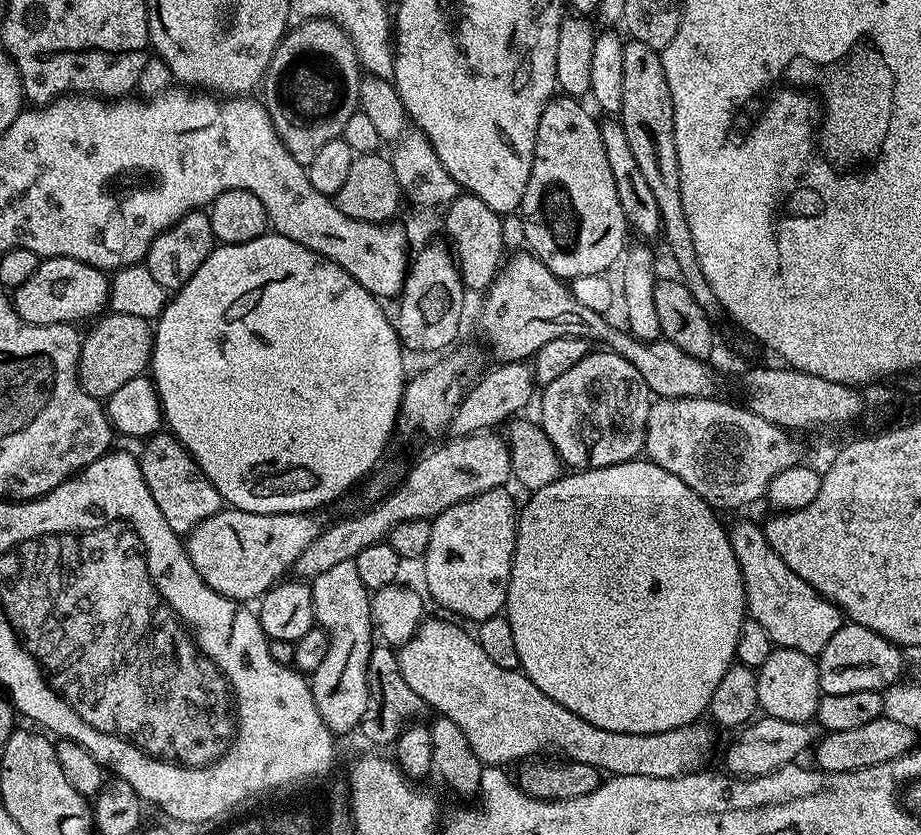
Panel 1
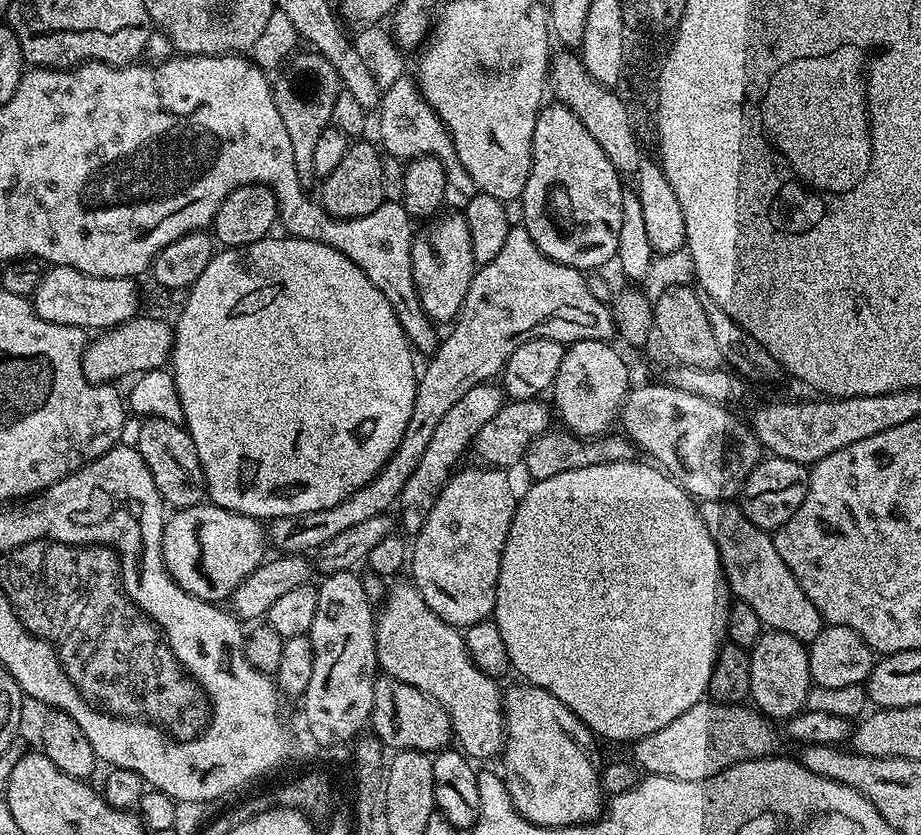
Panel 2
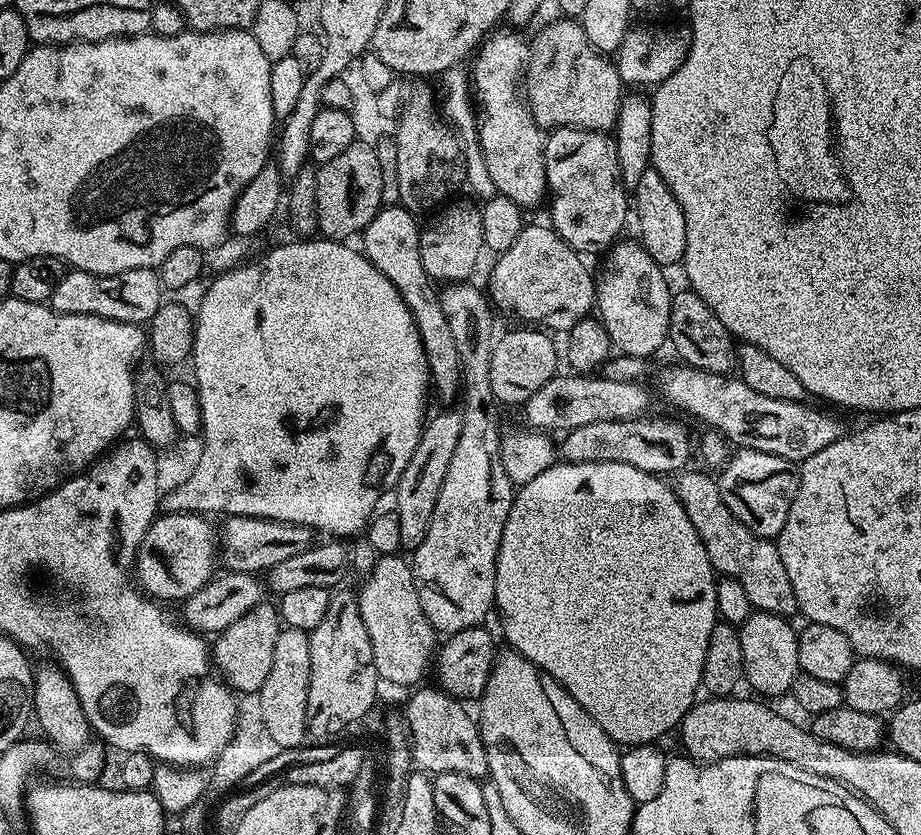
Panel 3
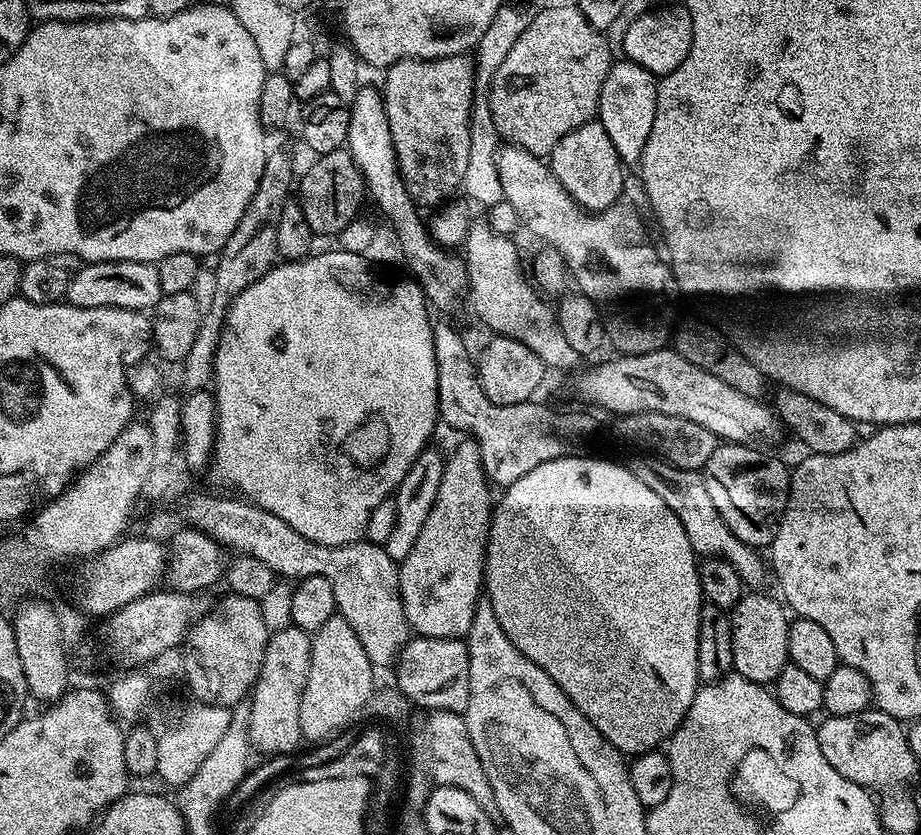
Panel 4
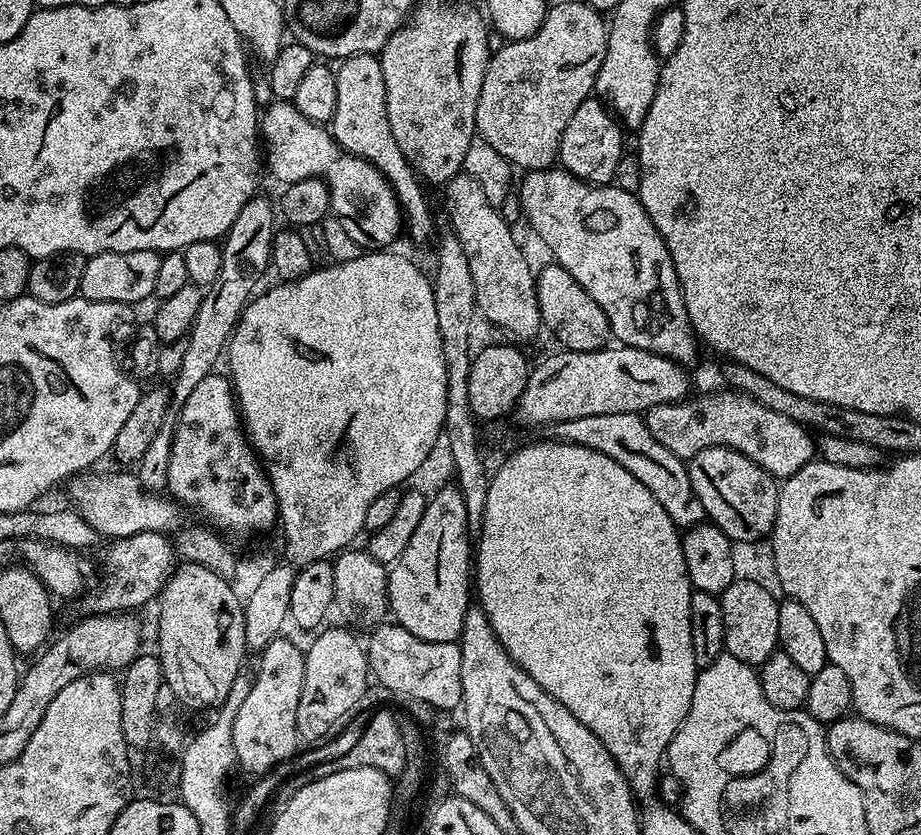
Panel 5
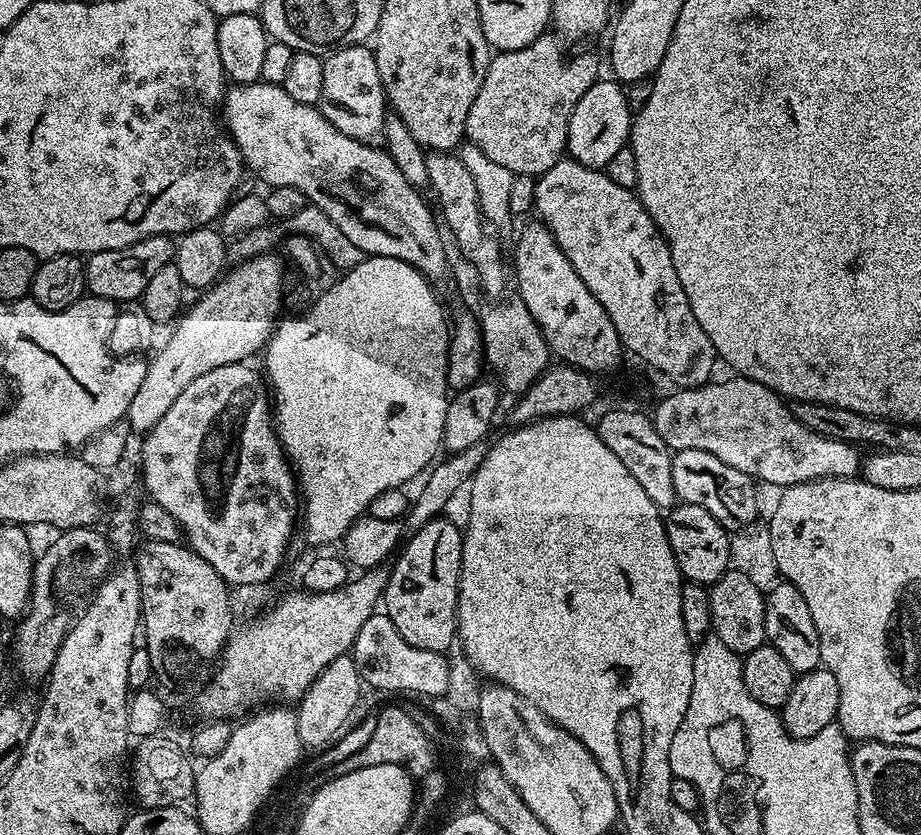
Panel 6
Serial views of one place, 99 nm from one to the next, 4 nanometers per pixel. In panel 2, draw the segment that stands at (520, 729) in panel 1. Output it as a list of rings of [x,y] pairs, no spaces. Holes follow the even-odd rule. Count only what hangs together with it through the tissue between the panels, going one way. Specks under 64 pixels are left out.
[[[411,582],[391,585],[374,619],[379,671],[437,700],[446,714],[450,714],[455,743],[465,756],[476,762],[499,757],[506,743],[502,688],[493,677],[476,667],[468,652],[465,633],[438,618]],[[711,698],[690,706],[686,714],[678,714],[670,726],[654,730],[646,738],[631,745],[631,763],[650,776],[678,778],[682,782],[702,782],[714,774],[736,768],[748,760],[771,757],[780,744],[777,725],[763,712],[744,704],[718,704]]]

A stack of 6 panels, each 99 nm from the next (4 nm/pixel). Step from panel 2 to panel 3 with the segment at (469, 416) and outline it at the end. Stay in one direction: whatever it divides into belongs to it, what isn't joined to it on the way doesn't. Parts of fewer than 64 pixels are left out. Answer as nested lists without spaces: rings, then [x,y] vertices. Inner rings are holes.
[[[440,412],[429,419],[420,433],[420,441],[402,474],[402,478],[394,489],[396,504],[394,511],[398,514],[398,527],[402,529],[401,549],[411,554],[418,546],[422,546],[422,538],[426,538],[426,530],[430,530],[430,518],[434,518],[434,506],[438,506],[438,494],[442,490],[442,482],[446,482],[446,470],[450,470],[450,457],[454,454],[454,446],[458,446],[458,434],[462,434],[462,418],[460,412]]]

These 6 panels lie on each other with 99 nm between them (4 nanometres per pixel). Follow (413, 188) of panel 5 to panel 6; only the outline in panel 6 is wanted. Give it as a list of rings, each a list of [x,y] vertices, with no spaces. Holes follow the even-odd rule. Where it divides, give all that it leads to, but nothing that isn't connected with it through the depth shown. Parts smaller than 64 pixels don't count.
[[[355,44],[339,48],[337,52],[330,52],[323,57],[324,69],[322,70],[322,98],[318,105],[321,114],[328,119],[335,128],[342,130],[350,138],[363,144],[379,145],[384,139],[383,122],[386,113],[386,97],[382,78],[378,74],[376,53],[371,47],[364,44]]]

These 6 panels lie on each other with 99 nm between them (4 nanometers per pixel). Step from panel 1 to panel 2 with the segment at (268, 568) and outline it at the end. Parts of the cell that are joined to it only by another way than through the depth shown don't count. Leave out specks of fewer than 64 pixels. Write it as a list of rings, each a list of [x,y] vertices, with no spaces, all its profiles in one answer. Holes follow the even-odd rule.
[[[201,502],[189,508],[173,511],[165,519],[160,549],[169,576],[174,578],[178,586],[182,586],[184,592],[194,594],[203,600],[224,602],[259,564],[264,563],[264,544],[266,548],[266,528],[257,517],[243,516],[240,512],[219,508],[217,504]]]

